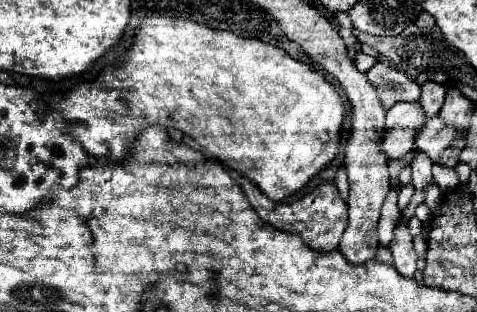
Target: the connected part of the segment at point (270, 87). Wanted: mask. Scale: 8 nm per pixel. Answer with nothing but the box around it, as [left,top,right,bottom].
[44,17,346,203]

